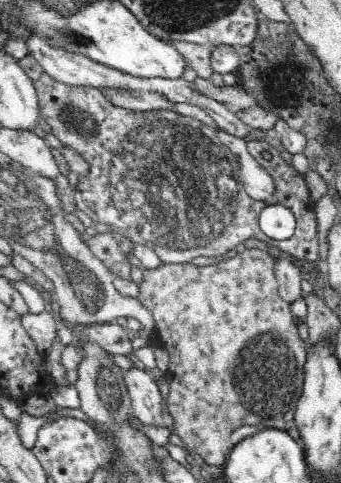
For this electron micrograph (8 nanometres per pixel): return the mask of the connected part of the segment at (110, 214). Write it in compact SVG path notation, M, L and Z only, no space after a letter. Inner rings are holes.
M27 54L23 61L24 64L21 64L20 62L20 66L22 66L25 73L27 73L27 76L32 80L32 83L36 88L36 93L38 94L40 116L45 119L45 122L47 122L49 126L51 126L52 133L62 142L63 145L70 146L72 150L82 154L84 156L84 160L90 164L89 174L81 175L78 178L79 182L77 184L77 188L75 187L74 199L77 208L85 212L91 220L114 227L117 231L120 231L130 237L132 241L142 240L145 246L152 247L155 253L159 256L159 259L161 259L164 263L191 263L192 259L199 256L214 256L221 259L221 254L225 255L227 250L232 250L235 246L242 244L245 240L249 240L249 238L257 238L257 240L263 240L263 242L266 242L265 244L267 245L277 246L277 248L280 248L283 252L287 252L299 260L308 260L316 265L323 266L324 263L320 258L318 222L316 221L316 214L314 212L314 202L311 200L311 195L309 195L309 189L305 183L305 177L301 173L298 173L296 169L291 167L291 165L288 165L281 158L280 151L277 148L274 148L273 145L267 143L266 141L257 140L256 138L246 142L249 153L263 165L263 168L271 174L273 180L275 181L275 192L273 192L267 200L253 200L245 192L241 182L238 181L235 172L236 160L234 155L231 153L231 150L227 148L227 146L223 145L223 143L219 141L219 139L215 136L214 128L210 127L207 123L202 123L197 119L192 119L191 117L187 117L185 115L179 115L175 110L135 112L126 108L119 108L118 106L111 104L111 101L103 94L101 88L94 89L93 87L76 87L56 81L43 70L42 66L30 54ZM264 151L271 153L270 160L263 158L262 152ZM270 204L281 204L281 206L285 206L285 208L290 208L294 213L296 228L294 234L289 239L273 240L270 237L267 237L267 235L259 229L259 213L264 207L269 206Z

